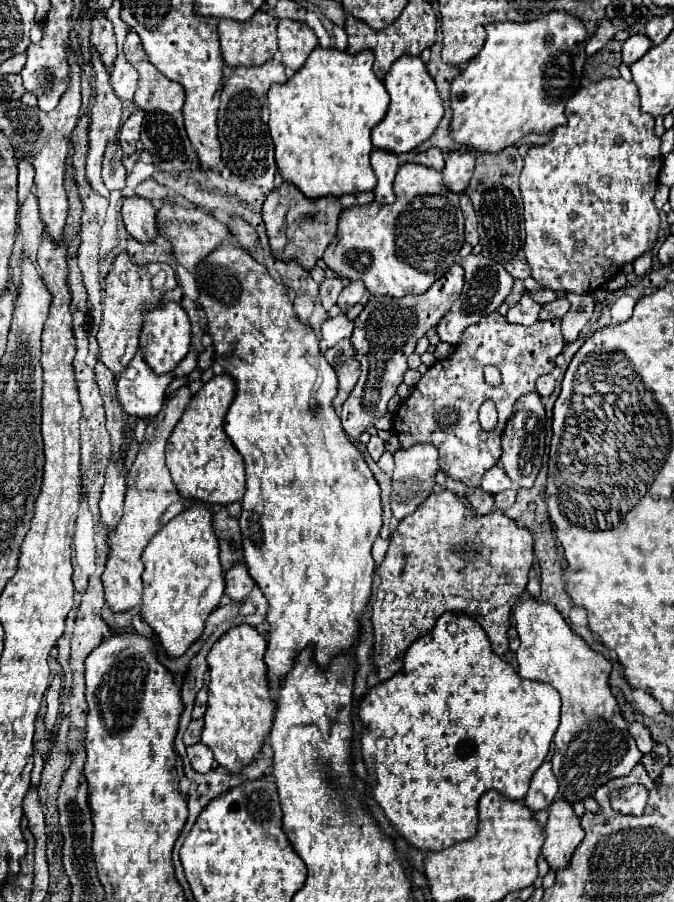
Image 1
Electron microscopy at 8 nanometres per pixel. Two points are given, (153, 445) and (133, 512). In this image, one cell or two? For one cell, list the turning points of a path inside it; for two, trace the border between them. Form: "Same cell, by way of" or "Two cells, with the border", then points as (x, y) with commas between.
Same cell, by way of (158, 497)

